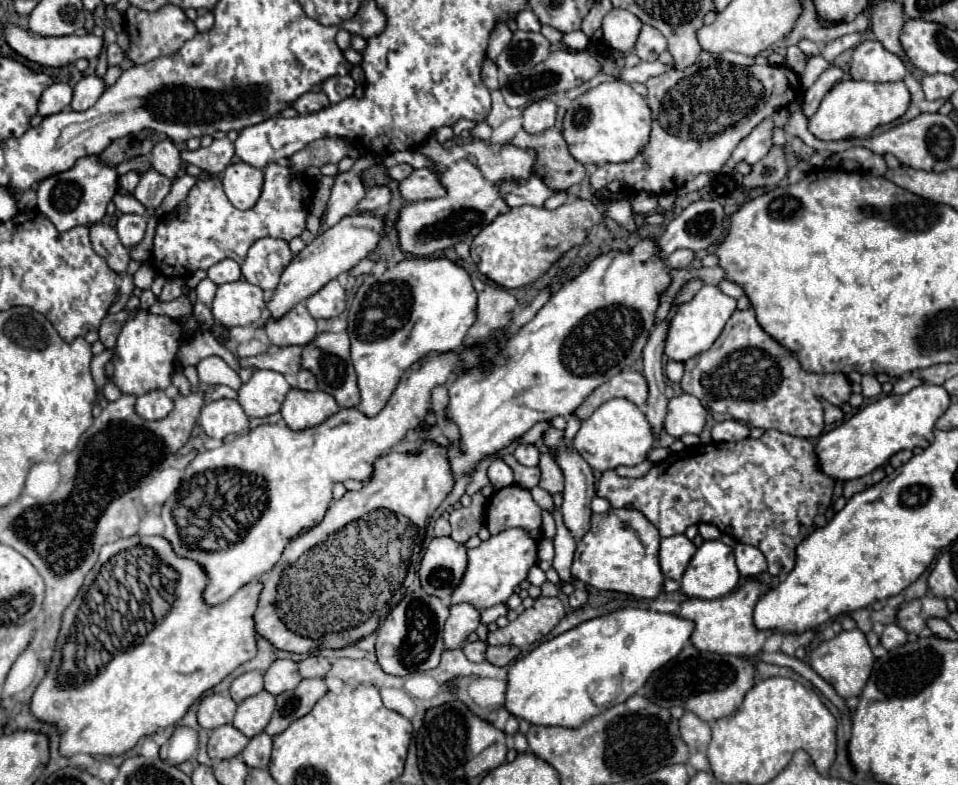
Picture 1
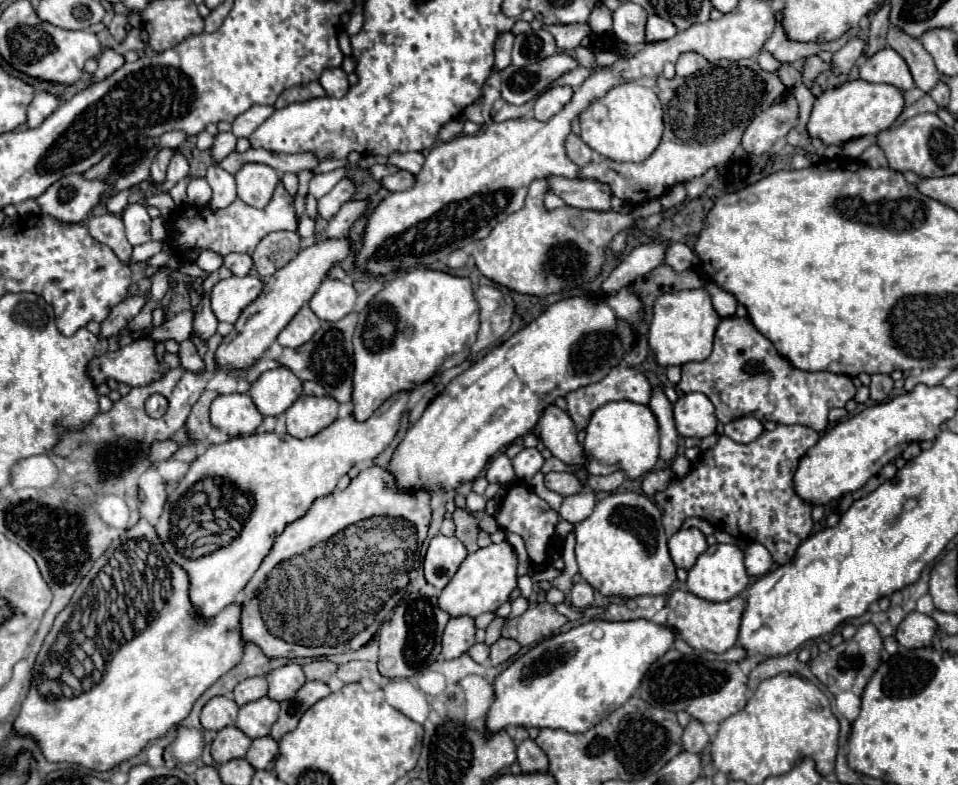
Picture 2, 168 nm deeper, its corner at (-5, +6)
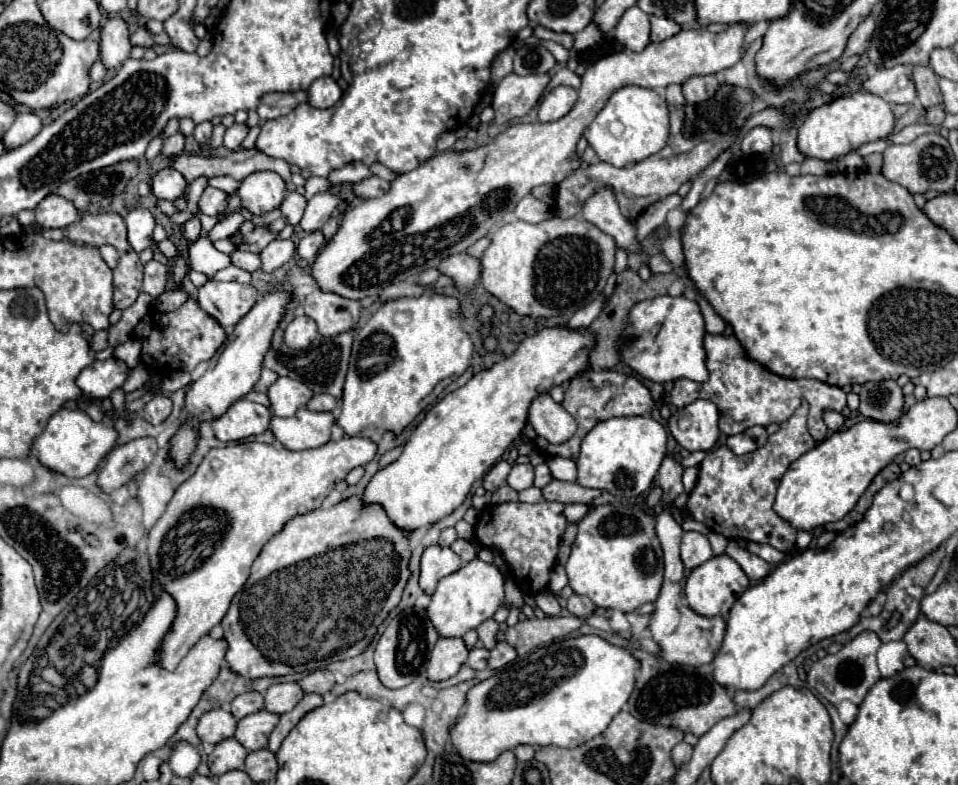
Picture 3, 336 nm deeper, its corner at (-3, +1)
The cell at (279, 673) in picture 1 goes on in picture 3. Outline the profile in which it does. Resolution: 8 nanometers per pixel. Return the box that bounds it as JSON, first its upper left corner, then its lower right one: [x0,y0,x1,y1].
[264,683,304,715]

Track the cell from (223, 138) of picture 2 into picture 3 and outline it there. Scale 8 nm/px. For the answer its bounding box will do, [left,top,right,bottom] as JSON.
[224,123,250,149]

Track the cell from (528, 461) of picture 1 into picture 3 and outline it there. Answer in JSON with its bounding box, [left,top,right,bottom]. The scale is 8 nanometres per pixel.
[506,463,534,491]

